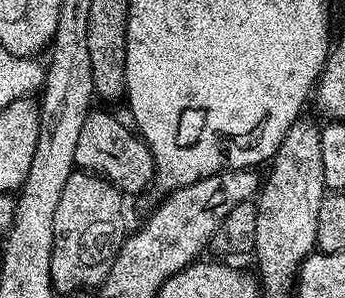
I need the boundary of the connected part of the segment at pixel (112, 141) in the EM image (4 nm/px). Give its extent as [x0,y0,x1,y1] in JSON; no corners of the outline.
[75,109,156,197]

